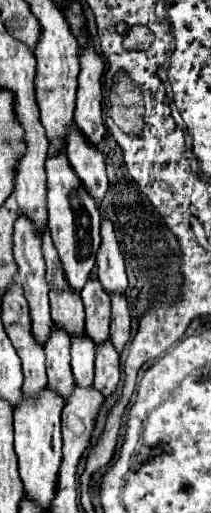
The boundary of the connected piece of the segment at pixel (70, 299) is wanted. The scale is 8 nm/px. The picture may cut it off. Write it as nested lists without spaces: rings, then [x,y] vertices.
[[[49,227],[43,233],[43,255],[47,263],[47,283],[49,283],[49,301],[51,301],[51,319],[63,327],[69,335],[83,331],[83,301],[79,293],[71,293],[67,277],[63,277],[63,265],[59,265],[59,255],[51,241]]]

